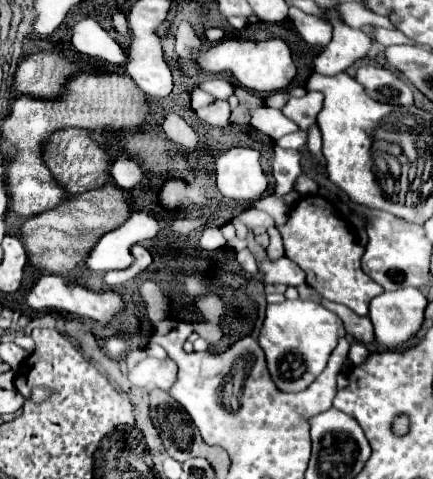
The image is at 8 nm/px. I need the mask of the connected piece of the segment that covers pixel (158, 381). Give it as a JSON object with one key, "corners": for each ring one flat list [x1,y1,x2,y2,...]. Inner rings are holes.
{"corners":[[145,358,129,372,129,382,133,386,149,390,151,388,169,390,175,380,177,380,177,366,169,358,165,360]]}

